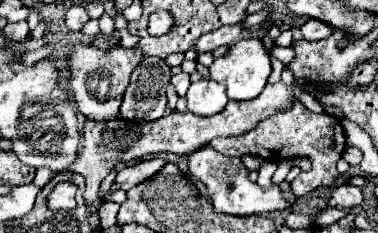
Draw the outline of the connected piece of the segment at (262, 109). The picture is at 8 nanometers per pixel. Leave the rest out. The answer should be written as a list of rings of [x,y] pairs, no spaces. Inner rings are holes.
[[[268,84],[264,88],[264,94],[260,98],[254,98],[252,102],[228,102],[226,108],[220,114],[214,114],[210,118],[200,118],[194,116],[192,112],[168,112],[156,122],[128,122],[122,120],[120,116],[112,118],[110,122],[88,122],[84,124],[84,150],[78,156],[78,162],[70,168],[72,172],[80,174],[86,178],[86,194],[84,200],[92,212],[98,212],[102,201],[99,196],[100,182],[110,174],[110,168],[128,162],[134,158],[142,158],[148,154],[158,154],[158,152],[172,152],[186,156],[190,152],[200,150],[200,146],[206,146],[212,138],[218,136],[238,136],[248,130],[252,130],[260,120],[272,116],[276,110],[290,108],[294,102],[294,94],[286,88],[286,84]]]

